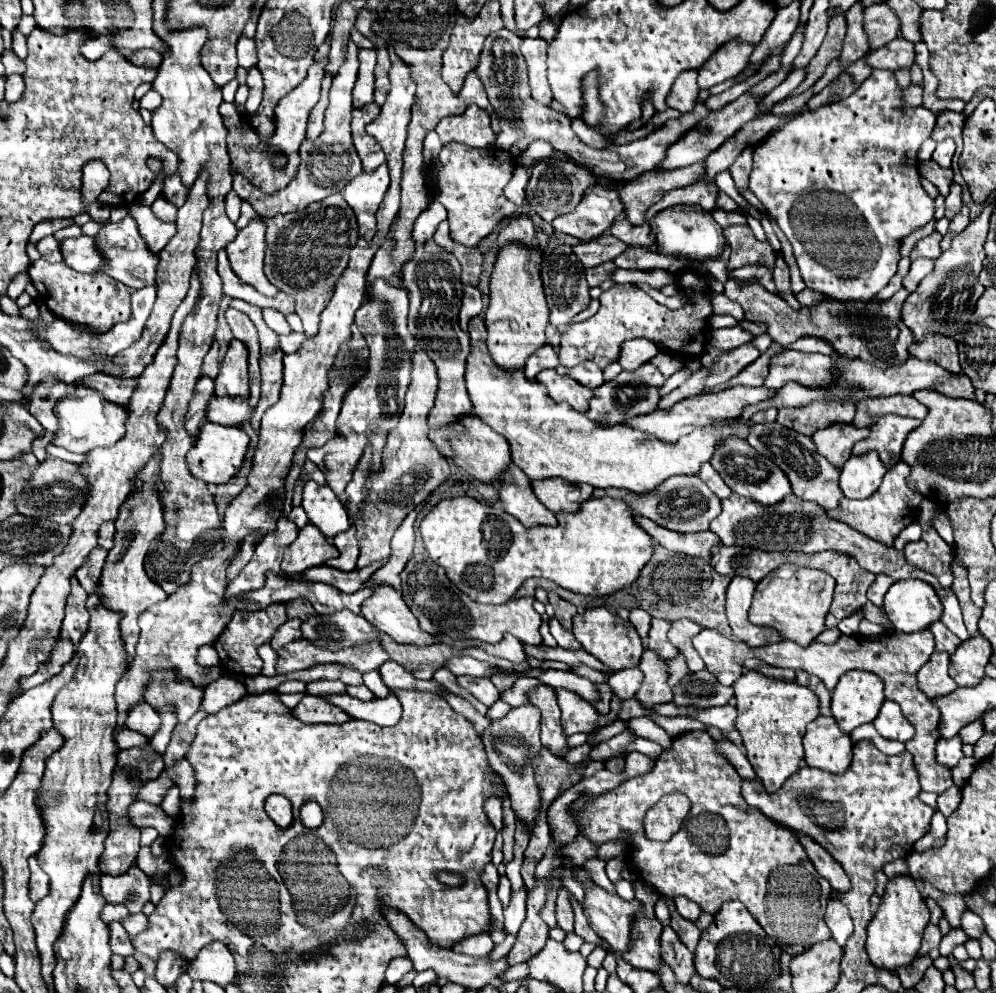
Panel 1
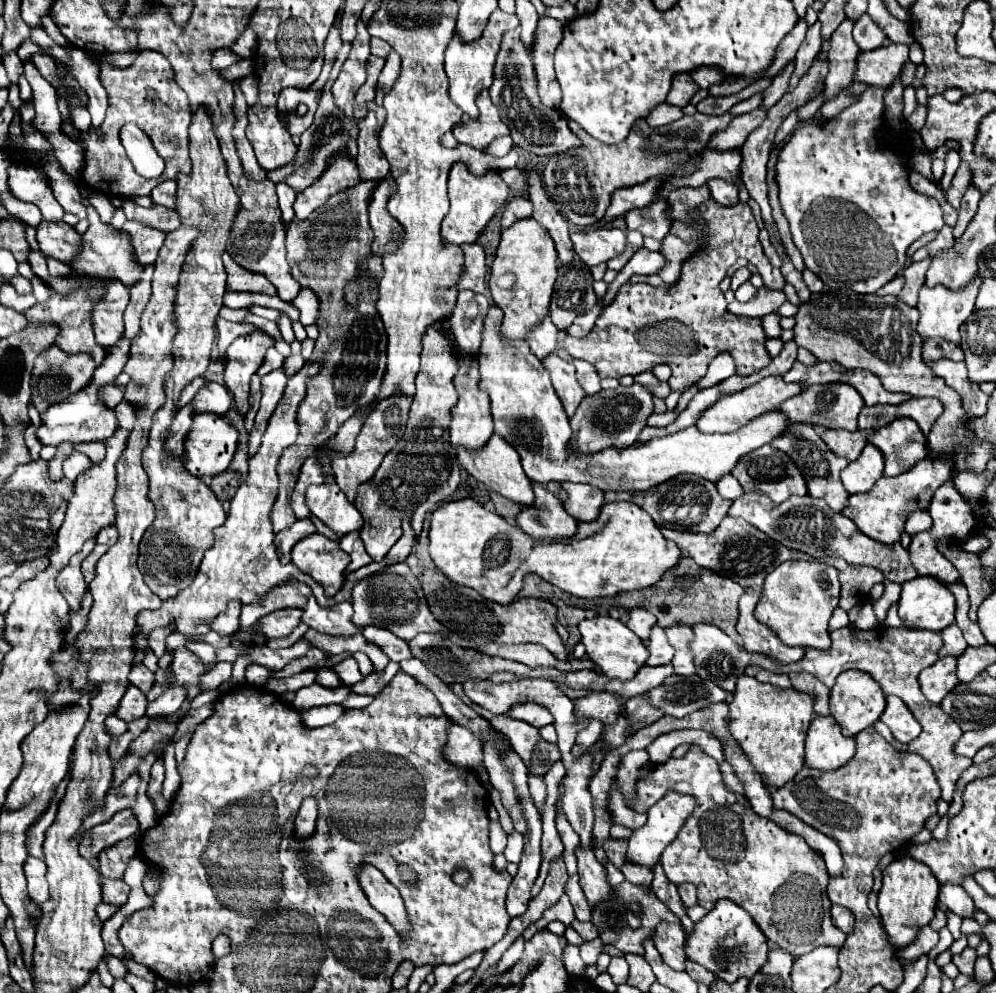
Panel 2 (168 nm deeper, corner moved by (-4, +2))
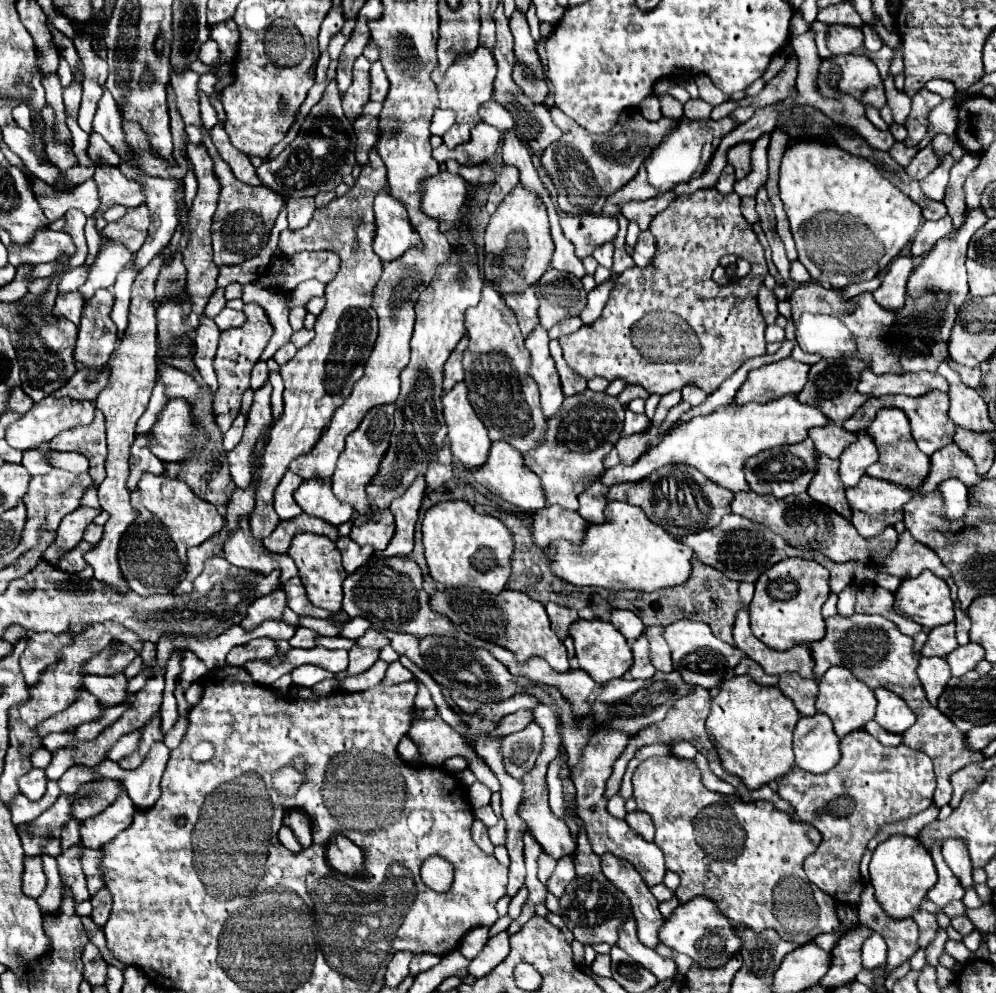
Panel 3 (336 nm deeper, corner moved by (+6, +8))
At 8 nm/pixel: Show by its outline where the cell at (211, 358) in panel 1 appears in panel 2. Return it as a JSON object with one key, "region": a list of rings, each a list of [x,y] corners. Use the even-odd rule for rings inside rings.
{"region":[[[200,376],[200,378],[196,378],[196,380],[192,380],[182,392],[180,392],[180,398],[178,398],[178,408],[182,408],[182,406],[186,406],[186,404],[190,404],[192,402],[192,398],[194,398],[194,394],[204,386],[204,378]]]}

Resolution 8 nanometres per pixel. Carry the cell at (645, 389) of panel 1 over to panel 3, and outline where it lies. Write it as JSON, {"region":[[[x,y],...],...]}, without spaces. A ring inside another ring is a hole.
{"region":[[[586,390],[582,402],[574,408],[572,396],[564,400],[560,412],[548,420],[548,436],[544,444],[524,456],[526,466],[540,478],[546,506],[558,504],[566,510],[578,508],[576,496],[584,490],[584,484],[596,480],[596,476],[604,472],[604,458],[622,436],[624,412],[626,406],[606,392]]]}

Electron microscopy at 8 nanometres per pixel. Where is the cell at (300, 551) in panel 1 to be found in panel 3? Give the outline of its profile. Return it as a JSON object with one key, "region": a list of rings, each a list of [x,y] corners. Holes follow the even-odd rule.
{"region":[[[300,534],[300,536],[294,536],[294,540],[290,542],[288,556],[298,566],[298,574],[300,574],[300,580],[302,580],[306,592],[308,592],[310,602],[314,606],[326,608],[330,612],[338,612],[342,606],[342,582],[348,574],[342,568],[342,558],[340,558],[336,544],[326,536]]]}

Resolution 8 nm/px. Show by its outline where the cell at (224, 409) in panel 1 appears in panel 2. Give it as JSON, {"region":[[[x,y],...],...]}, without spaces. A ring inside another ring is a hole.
{"region":[[[206,382],[194,396],[192,400],[192,408],[194,412],[210,412],[210,414],[218,414],[224,416],[228,412],[232,404],[232,398],[228,394],[228,390],[216,382]]]}

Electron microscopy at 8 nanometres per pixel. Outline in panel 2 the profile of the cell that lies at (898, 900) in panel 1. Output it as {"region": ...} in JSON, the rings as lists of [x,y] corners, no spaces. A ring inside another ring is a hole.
{"region":[[[908,854],[898,856],[890,866],[882,870],[882,874],[882,890],[878,894],[882,926],[890,938],[890,944],[894,948],[904,948],[916,938],[918,930],[934,918],[940,882],[934,880],[934,874],[930,874],[928,866],[922,866],[922,862],[914,862],[914,858],[908,858]]]}

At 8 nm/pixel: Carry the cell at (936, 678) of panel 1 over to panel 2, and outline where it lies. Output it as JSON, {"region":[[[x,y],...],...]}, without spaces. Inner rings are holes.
{"region":[[[954,656],[940,658],[936,664],[932,664],[930,668],[920,672],[922,692],[934,704],[940,704],[944,700],[944,696],[956,684],[958,684],[958,678],[956,678],[956,658]]]}

